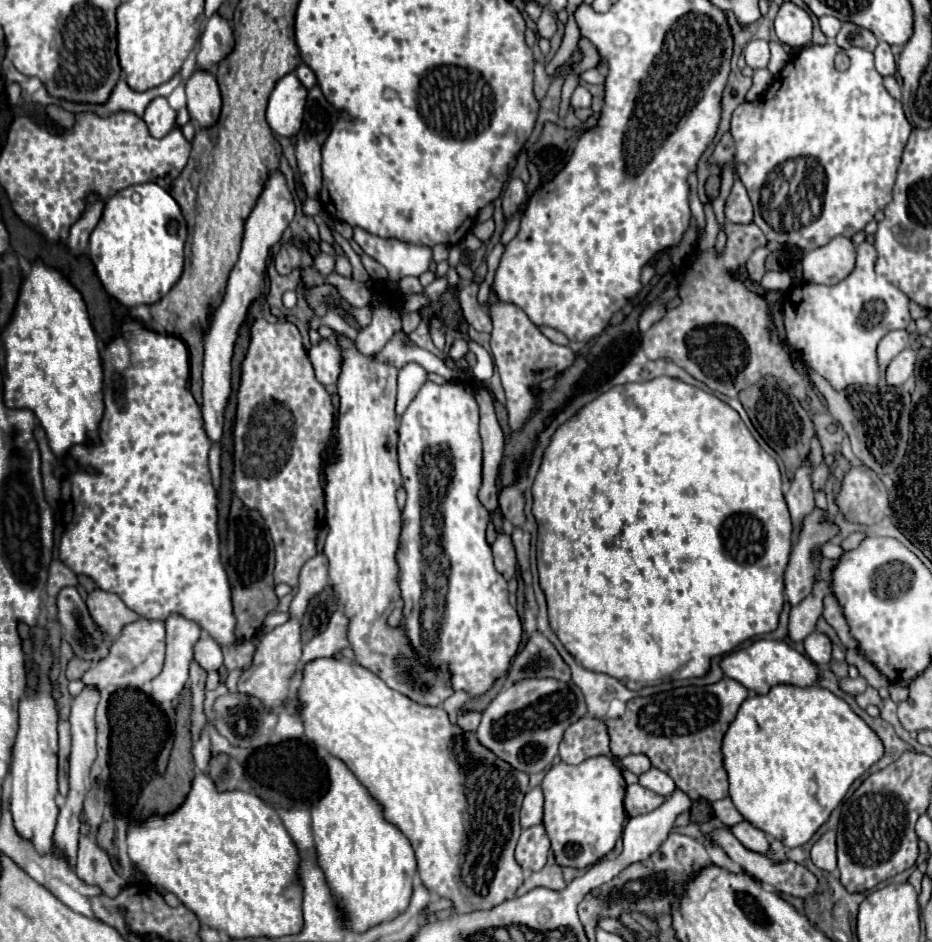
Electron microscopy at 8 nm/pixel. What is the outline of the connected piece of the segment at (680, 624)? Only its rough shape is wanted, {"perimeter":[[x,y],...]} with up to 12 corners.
{"perimeter":[[678,378],[558,426],[550,626],[630,690],[778,626],[776,460]]}

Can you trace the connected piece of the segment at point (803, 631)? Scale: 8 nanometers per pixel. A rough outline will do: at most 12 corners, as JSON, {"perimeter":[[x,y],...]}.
{"perimeter":[[828,582],[790,610],[788,638],[804,640],[816,630]]}

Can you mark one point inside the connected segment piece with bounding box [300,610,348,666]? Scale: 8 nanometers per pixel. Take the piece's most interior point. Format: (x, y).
(333, 639)

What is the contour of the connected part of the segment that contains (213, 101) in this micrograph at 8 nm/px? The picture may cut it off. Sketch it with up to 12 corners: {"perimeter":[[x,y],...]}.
{"perimeter":[[198,70],[186,82],[188,114],[200,128],[222,108],[216,78]]}

